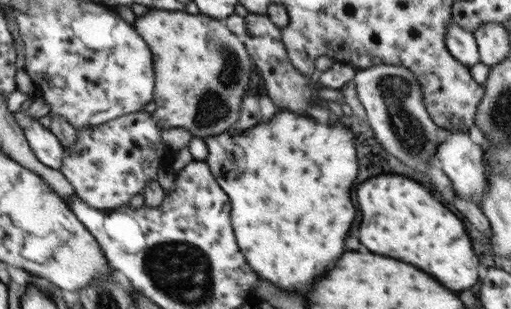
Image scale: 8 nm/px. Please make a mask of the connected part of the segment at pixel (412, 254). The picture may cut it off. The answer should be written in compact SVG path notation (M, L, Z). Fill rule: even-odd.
M378 176L358 188L358 204L362 212L358 238L370 252L404 260L454 292L466 290L480 280L482 268L462 220L442 206L422 184L402 176Z

